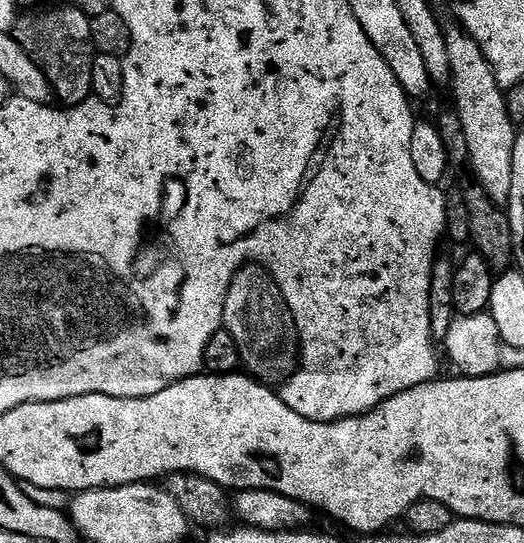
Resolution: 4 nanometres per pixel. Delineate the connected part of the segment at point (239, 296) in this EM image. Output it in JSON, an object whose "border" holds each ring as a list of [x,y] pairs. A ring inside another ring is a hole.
{"border":[[[252,262],[242,264],[227,290],[221,319],[224,331],[229,332],[231,338],[235,338],[235,346],[239,346],[241,368],[248,375],[269,382],[272,376],[285,378],[296,369],[299,363],[297,323],[266,268]]]}

